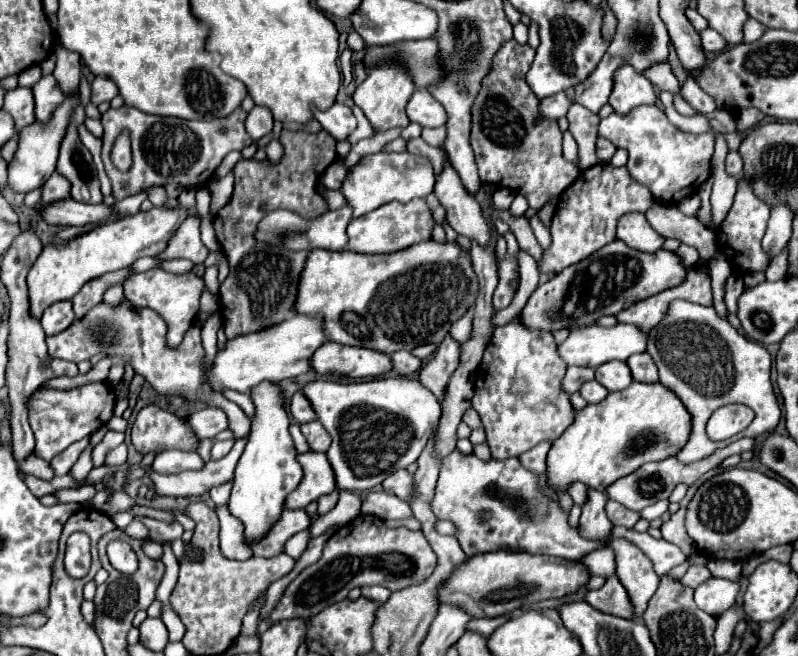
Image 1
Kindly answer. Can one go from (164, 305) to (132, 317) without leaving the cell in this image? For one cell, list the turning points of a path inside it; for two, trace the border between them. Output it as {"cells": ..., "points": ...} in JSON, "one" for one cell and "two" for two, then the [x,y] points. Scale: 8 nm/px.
{"cells":"two","points":[[125,299],[129,300],[136,308],[152,309],[162,317],[162,320],[164,320],[168,327],[168,333],[166,334],[166,344],[168,346]]}

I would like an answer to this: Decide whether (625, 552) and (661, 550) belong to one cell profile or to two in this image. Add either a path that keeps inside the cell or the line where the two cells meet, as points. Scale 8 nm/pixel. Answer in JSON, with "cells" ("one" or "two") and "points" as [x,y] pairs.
{"cells":"two","points":[[609,545],[613,539],[628,539],[649,558],[656,574],[661,579]]}

